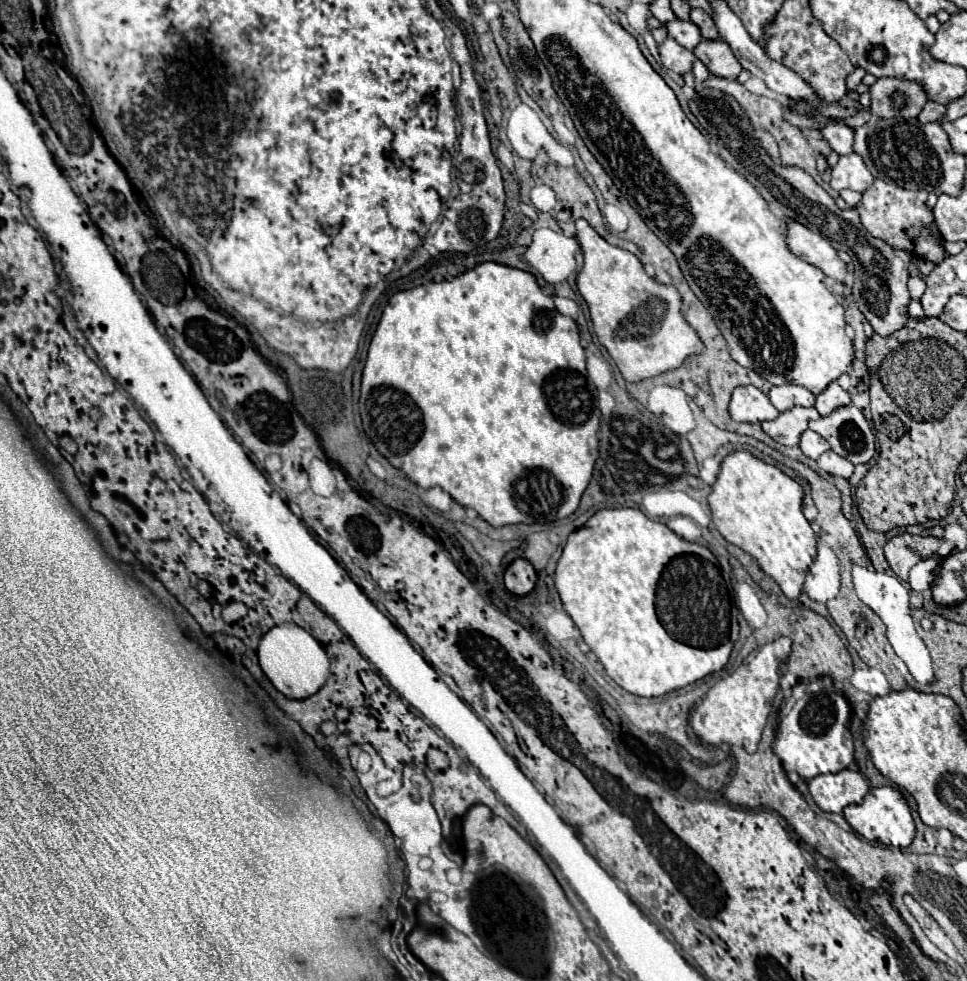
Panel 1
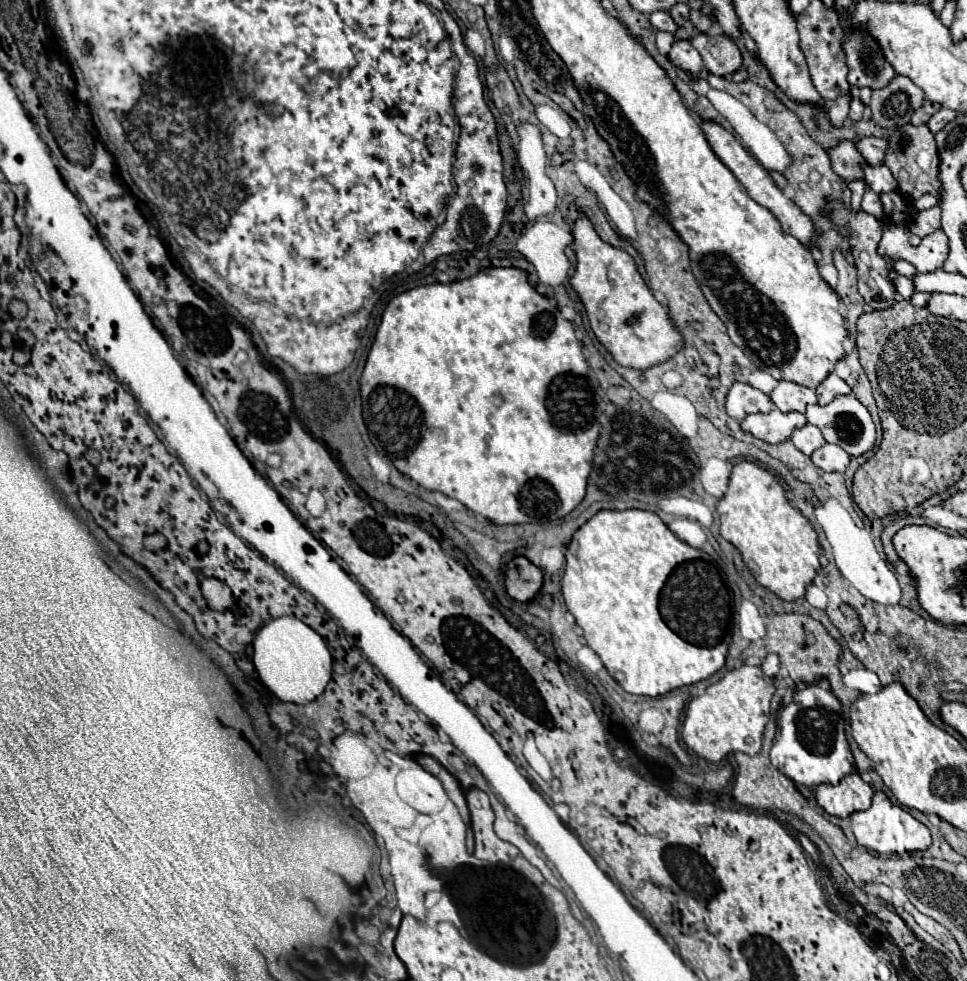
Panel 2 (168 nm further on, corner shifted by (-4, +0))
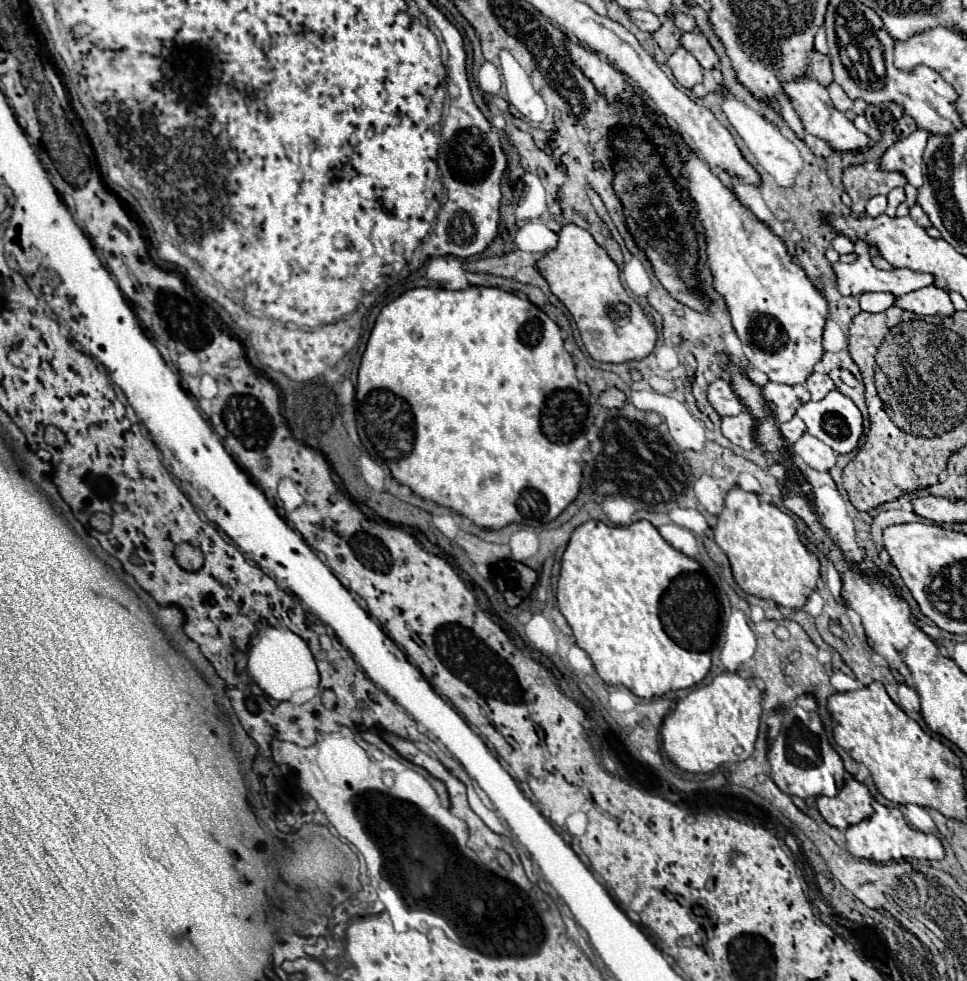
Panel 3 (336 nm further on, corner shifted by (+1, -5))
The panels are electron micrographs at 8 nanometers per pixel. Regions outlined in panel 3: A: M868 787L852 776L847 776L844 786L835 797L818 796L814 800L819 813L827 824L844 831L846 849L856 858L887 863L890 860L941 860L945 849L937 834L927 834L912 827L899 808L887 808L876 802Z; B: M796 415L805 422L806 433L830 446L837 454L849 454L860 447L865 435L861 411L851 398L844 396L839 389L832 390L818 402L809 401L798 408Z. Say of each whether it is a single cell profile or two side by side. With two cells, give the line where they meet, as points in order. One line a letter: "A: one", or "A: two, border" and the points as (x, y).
A: two, border (873, 799), (871, 801), (872, 812), (867, 817), (849, 825), (843, 830)
B: one

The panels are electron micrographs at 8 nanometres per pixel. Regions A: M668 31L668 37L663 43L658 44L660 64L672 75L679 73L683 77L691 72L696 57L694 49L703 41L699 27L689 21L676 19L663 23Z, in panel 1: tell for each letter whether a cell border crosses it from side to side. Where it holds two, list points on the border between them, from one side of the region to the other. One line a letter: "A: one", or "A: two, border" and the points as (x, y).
A: two, border (668, 37), (673, 38), (692, 51)

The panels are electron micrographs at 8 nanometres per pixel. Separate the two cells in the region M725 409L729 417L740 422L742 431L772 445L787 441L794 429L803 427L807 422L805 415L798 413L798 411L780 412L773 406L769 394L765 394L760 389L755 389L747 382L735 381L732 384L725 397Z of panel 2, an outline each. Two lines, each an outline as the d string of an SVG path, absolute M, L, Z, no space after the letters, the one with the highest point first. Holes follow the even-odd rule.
M735 381L725 397L726 412L739 422L754 413L768 413L773 407L769 394L747 382Z
M773 407L768 413L754 413L740 421L740 427L745 433L772 445L790 439L792 431L803 427L807 419L798 411L782 413Z

